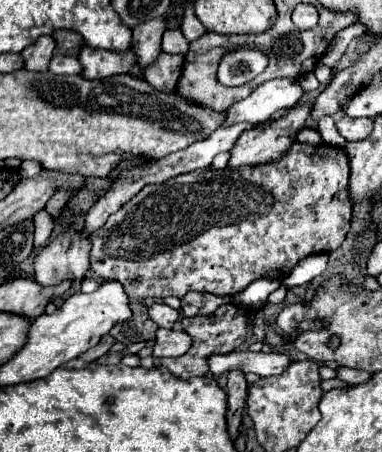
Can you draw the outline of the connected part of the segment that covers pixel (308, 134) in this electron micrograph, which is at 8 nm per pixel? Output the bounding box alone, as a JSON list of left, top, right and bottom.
[295,128,321,146]

